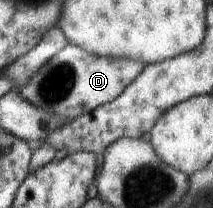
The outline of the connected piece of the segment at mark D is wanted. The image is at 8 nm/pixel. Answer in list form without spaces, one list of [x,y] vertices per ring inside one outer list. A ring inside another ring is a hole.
[[[67,43],[23,88],[21,94],[33,106],[45,108],[71,121],[90,113],[102,104],[115,100],[147,64],[133,58],[105,58],[91,54],[80,46]]]

